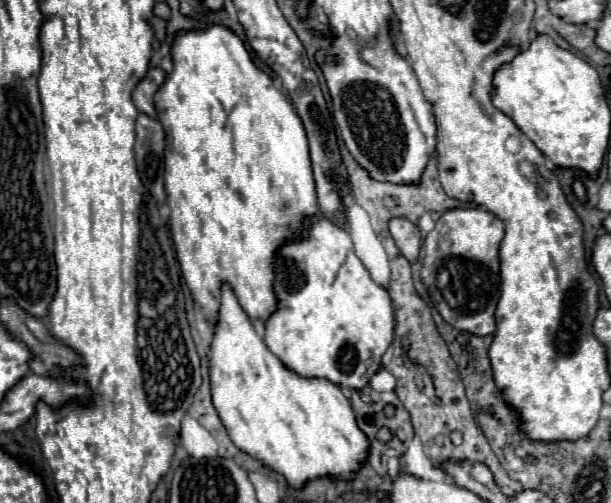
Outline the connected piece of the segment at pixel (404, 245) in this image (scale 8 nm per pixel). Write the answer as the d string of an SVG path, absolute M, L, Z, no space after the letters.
M390 219L388 223L388 229L390 229L390 235L394 237L396 241L396 247L400 249L400 253L410 261L414 263L420 255L420 231L416 229L416 225L408 219Z

